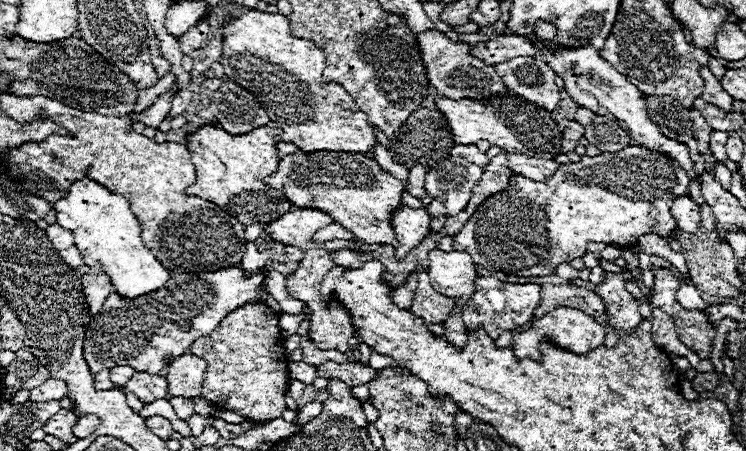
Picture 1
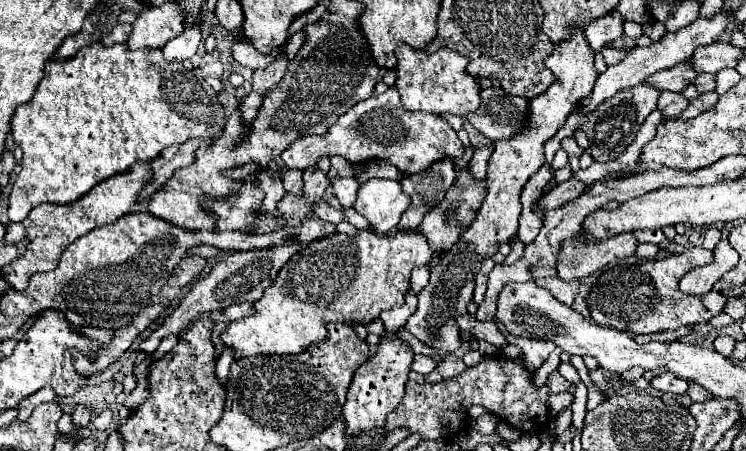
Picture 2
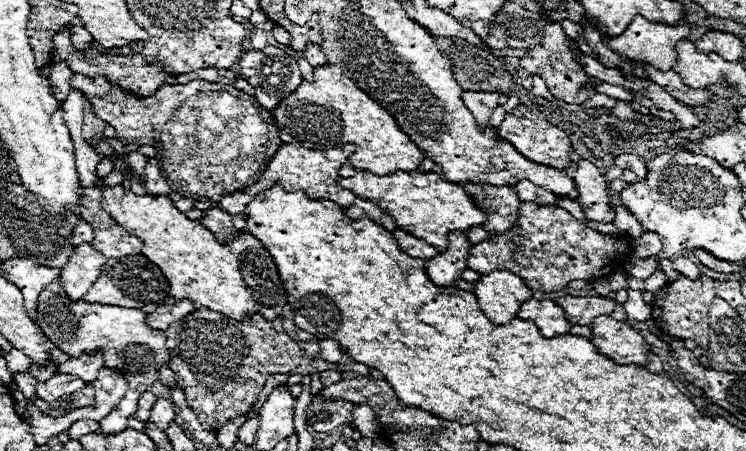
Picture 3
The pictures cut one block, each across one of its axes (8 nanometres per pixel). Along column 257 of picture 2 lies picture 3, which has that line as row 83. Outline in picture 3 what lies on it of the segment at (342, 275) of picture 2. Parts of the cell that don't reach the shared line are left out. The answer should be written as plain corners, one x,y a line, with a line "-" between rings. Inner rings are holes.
328,64
314,68
314,82
302,80
298,90
288,94
278,108
272,110
280,128
284,144
300,144
302,148
334,148
340,144
354,144
356,152
350,156
350,164
356,170
368,170
384,176
394,170
414,172
426,154
400,130
396,120
376,104
366,92
362,92
340,66

